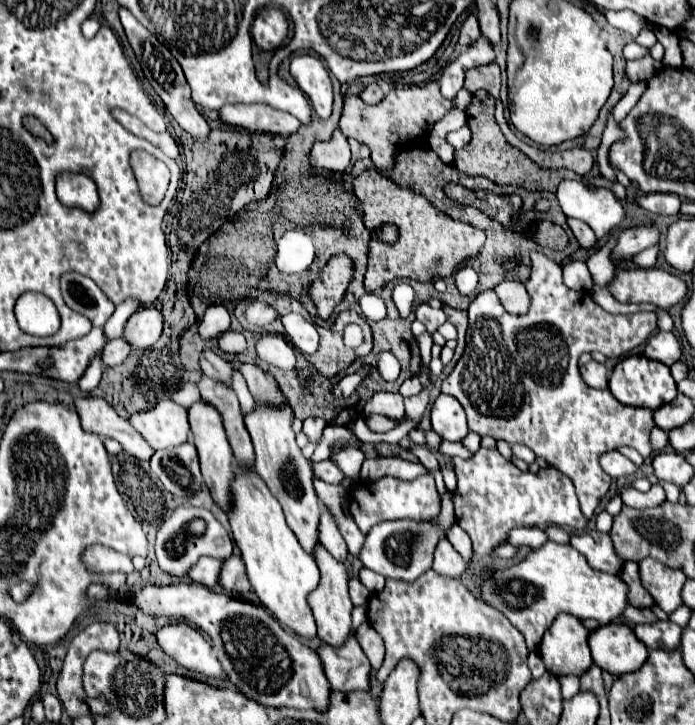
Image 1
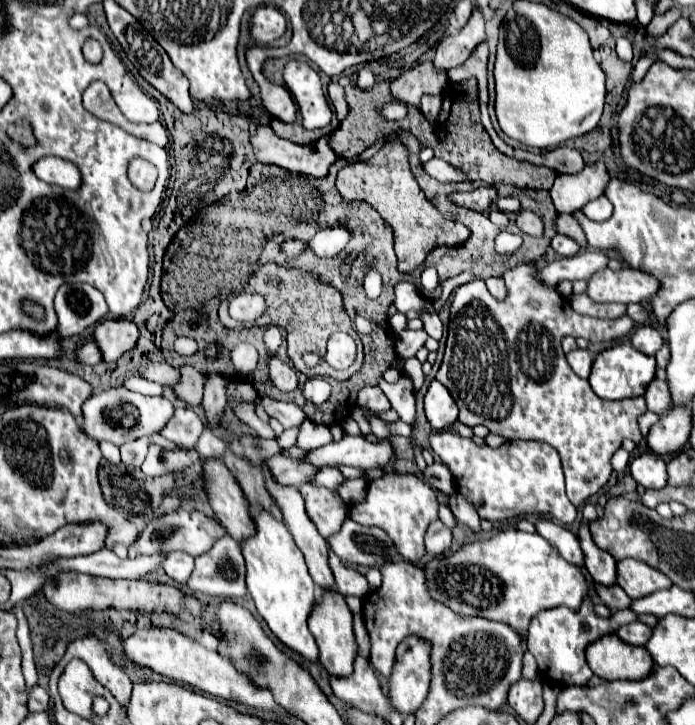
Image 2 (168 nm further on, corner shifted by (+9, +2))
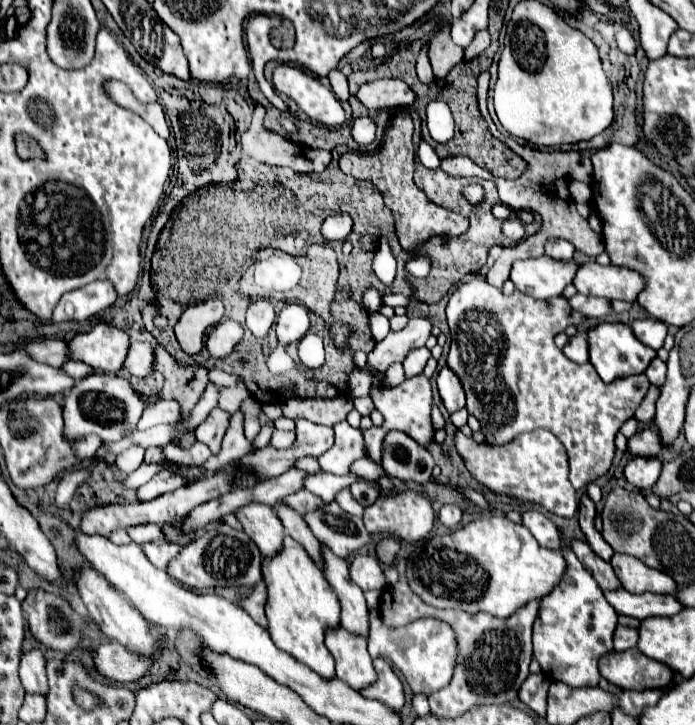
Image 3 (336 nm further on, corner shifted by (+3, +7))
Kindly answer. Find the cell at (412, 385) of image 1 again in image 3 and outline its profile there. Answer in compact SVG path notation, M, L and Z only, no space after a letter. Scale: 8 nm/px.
M390 364L388 366L388 370L384 372L384 378L380 380L380 388L392 388L392 386L398 386L402 380L404 380L406 376L404 376L404 368L402 368L402 364Z

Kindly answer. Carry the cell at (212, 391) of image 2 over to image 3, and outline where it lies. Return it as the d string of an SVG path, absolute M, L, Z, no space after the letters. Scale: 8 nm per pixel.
M214 408L208 414L208 418L204 420L204 424L194 430L196 440L208 444L208 448L212 450L212 454L218 454L220 452L222 438L224 438L226 428L228 428L228 420L230 420L230 414L228 412L220 410L220 408Z

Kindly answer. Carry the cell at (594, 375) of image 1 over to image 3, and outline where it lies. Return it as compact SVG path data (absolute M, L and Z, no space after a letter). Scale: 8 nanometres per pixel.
M578 330L574 336L570 336L568 344L562 348L566 358L570 358L576 364L588 362L588 338L584 330Z

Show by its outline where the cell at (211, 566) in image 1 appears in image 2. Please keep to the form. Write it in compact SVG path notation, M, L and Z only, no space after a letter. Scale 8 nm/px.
M176 551L174 555L166 557L162 563L168 577L172 577L176 583L186 583L194 571L194 557Z

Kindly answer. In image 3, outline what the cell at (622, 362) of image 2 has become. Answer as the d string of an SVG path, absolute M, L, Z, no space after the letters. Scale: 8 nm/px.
M602 322L590 328L588 330L588 350L590 350L590 362L604 382L612 382L620 376L642 374L652 362L652 358L656 358L656 350L638 342L636 336L632 334L632 328L622 322Z

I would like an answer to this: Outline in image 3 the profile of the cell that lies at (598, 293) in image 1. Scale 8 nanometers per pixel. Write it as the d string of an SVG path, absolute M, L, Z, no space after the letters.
M574 294L568 302L576 312L580 312L584 316L608 316L612 310L608 300L590 298L590 296L582 296L582 294Z

